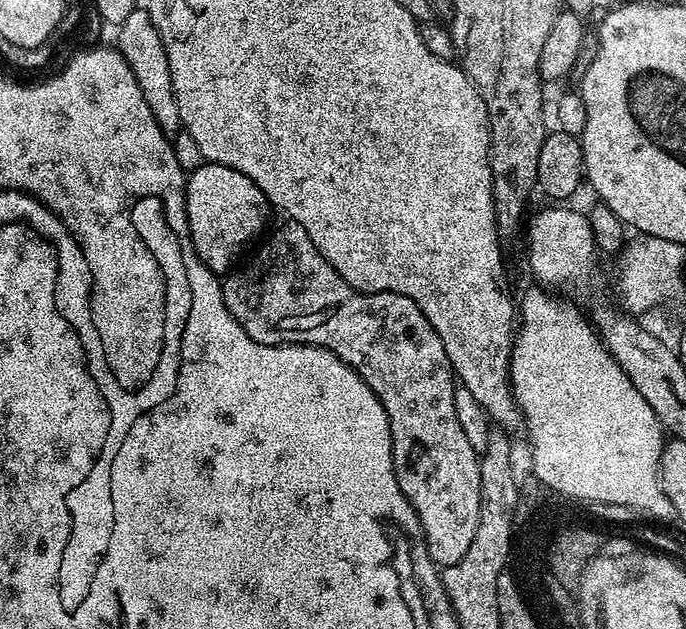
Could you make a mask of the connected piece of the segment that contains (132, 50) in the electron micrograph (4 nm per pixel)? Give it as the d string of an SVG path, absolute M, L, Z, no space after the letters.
M147 7L135 8L130 18L119 24L117 32L120 33L114 41L115 47L126 58L130 70L134 70L134 78L138 78L138 87L142 90L142 98L146 98L146 106L150 106L164 135L169 138L175 137L175 132L179 133L182 125L178 114L178 102L174 98L174 86L170 82L170 62L166 62L162 38L150 18Z

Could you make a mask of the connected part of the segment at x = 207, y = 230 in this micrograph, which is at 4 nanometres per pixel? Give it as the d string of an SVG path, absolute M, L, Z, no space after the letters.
M221 164L201 165L193 172L191 169L184 185L188 229L200 261L211 272L224 274L233 267L236 255L263 230L270 205L260 187L246 178L246 174Z

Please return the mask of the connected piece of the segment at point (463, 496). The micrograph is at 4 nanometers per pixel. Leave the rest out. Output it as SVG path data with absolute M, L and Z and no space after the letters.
M284 222L284 225L257 250L256 257L241 272L235 272L233 271L227 277L229 280L225 279L222 284L226 310L230 310L230 314L234 314L238 326L242 326L242 330L246 330L246 334L250 334L250 338L254 338L254 342L262 342L263 344L312 344L316 348L325 348L333 352L339 360L346 362L346 366L354 369L362 378L362 382L366 382L366 386L370 386L370 390L374 390L374 394L378 398L378 402L382 402L390 422L394 474L398 478L398 486L402 490L402 494L406 494L410 506L414 506L414 510L418 514L430 558L441 569L454 566L454 562L458 562L458 558L462 558L462 554L466 554L470 542L474 540L474 530L478 528L480 495L482 494L480 456L476 454L474 447L470 446L465 431L462 430L458 418L455 417L455 390L458 384L454 379L450 358L446 358L446 350L444 349L442 338L438 338L438 334L434 330L434 326L430 326L426 314L422 310L418 310L418 306L414 301L402 294L394 294L393 292L360 292L356 288L352 288L334 270L334 266L330 266L330 262L326 262L326 258L322 258L322 254L318 254L318 246L314 246L314 242L310 242L310 234L306 234L306 230L302 230L300 224L291 222Z

